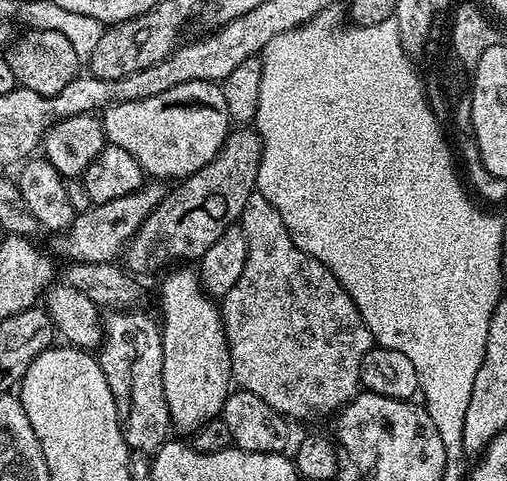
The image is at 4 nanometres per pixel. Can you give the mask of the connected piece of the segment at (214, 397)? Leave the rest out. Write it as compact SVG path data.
M182 268L171 269L162 282L164 400L168 400L173 429L193 432L200 424L221 415L224 400L232 392L230 349L219 303L206 293L193 269L178 269Z

